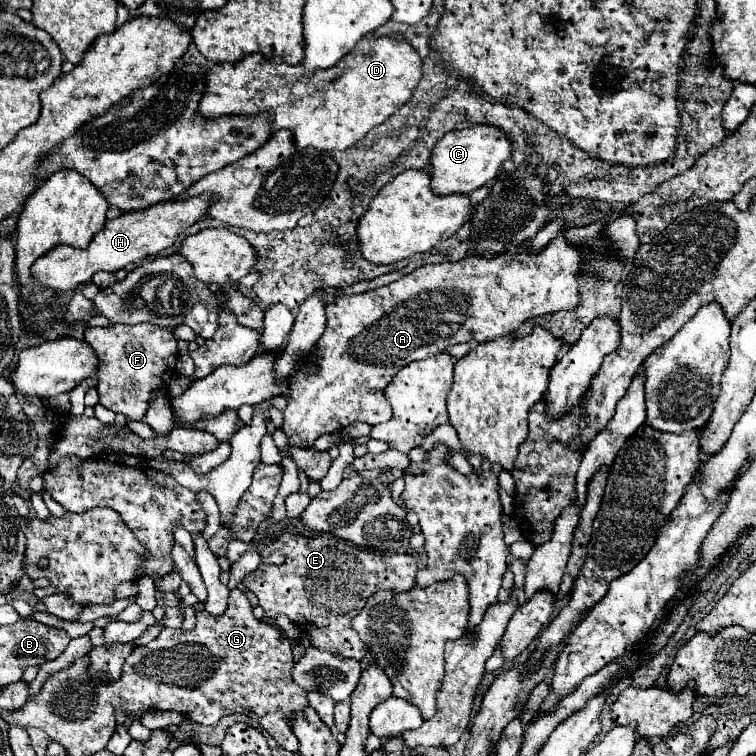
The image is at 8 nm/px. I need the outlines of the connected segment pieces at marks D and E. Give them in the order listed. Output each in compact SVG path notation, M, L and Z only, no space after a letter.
M364 37L358 45L342 59L338 65L314 73L314 77L302 77L298 65L290 67L278 59L266 59L260 53L246 55L240 63L222 63L214 65L206 73L206 89L198 103L198 117L218 119L224 115L272 115L272 133L288 129L294 135L294 145L298 149L314 147L318 151L346 151L358 139L362 139L372 127L384 123L392 113L396 113L414 93L414 87L420 81L420 57L406 43L392 37Z
M284 533L262 549L262 557L270 557L274 551L284 553L286 561L282 565L262 561L258 569L242 581L258 597L264 617L276 619L278 615L286 615L300 631L310 635L314 647L356 661L366 655L366 645L358 633L354 633L350 619L360 613L372 593L380 589L406 591L414 587L418 571L412 555L384 557L330 535L304 537Z

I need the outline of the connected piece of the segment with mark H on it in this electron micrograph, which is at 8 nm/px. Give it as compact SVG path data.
M198 195L186 201L166 201L166 203L158 203L150 209L144 211L130 211L130 213L122 213L120 217L106 221L104 229L100 229L90 245L86 249L76 249L72 245L56 245L52 247L48 253L44 253L42 257L36 259L36 263L32 265L32 279L54 291L54 293L68 293L78 289L82 283L88 283L92 279L94 273L98 271L108 271L114 273L130 263L136 263L140 259L144 259L146 255L156 255L162 249L170 247L180 233L184 233L190 225L194 225L200 217L206 215L206 209L210 207L210 203L214 201L214 197L210 195Z

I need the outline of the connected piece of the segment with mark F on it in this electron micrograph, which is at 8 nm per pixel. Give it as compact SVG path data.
M148 323L110 325L90 327L84 331L84 337L100 359L100 379L96 385L100 403L114 413L126 415L128 419L142 419L150 397L154 397L160 387L164 389L168 379L174 375L176 339L172 329L162 329Z

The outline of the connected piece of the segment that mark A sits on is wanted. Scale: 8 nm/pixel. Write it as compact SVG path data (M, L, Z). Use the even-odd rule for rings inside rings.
M558 235L554 241L550 241L544 249L540 249L538 253L504 253L504 255L496 255L492 259L482 259L480 255L472 255L472 257L466 257L466 259L460 259L460 261L444 261L444 263L438 263L438 265L424 265L424 267L418 267L414 269L412 273L404 275L402 279L390 283L390 285L382 285L378 289L372 289L372 291L366 291L366 293L358 293L358 295L338 295L334 299L334 303L326 305L326 331L322 333L322 339L314 345L314 351L312 351L312 357L308 363L304 363L296 373L294 377L290 379L290 385L288 385L288 407L284 411L284 423L282 423L282 429L284 433L288 435L288 441L292 445L298 445L298 447L312 447L312 443L322 435L322 433L336 433L340 429L344 429L346 425L354 423L354 421L368 421L370 425L378 425L378 423L384 423L392 417L392 409L384 397L384 387L388 385L388 381L392 381L392 377L408 363L412 361L418 361L418 359L426 359L426 357L432 357L432 355L438 355L442 351L446 351L446 347L454 345L454 343L470 343L472 339L476 343L484 343L488 339L496 339L496 337L504 337L504 335L512 335L514 329L518 329L526 319L534 319L534 317L540 317L540 315L548 315L548 313L556 313L560 309L576 309L578 303L580 303L580 291L578 291L578 279L582 277L582 269L584 269L584 263L586 263L586 249L580 249L578 245L572 245L570 241L566 241L564 235Z

